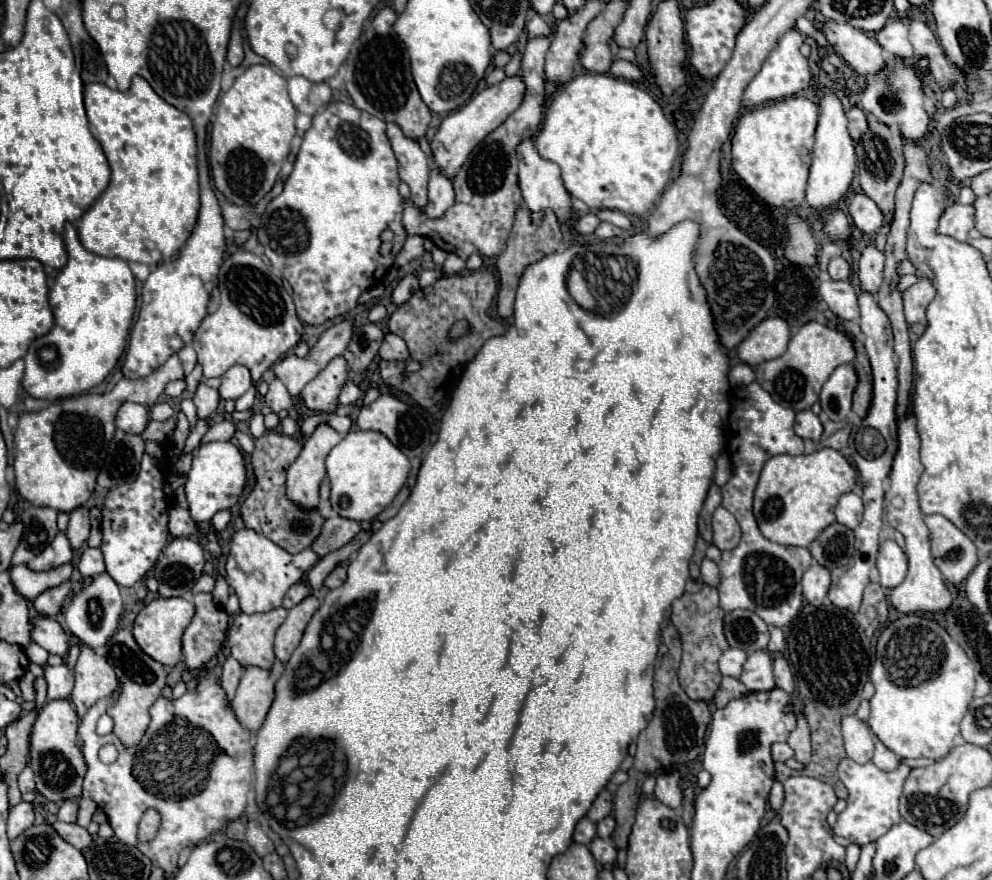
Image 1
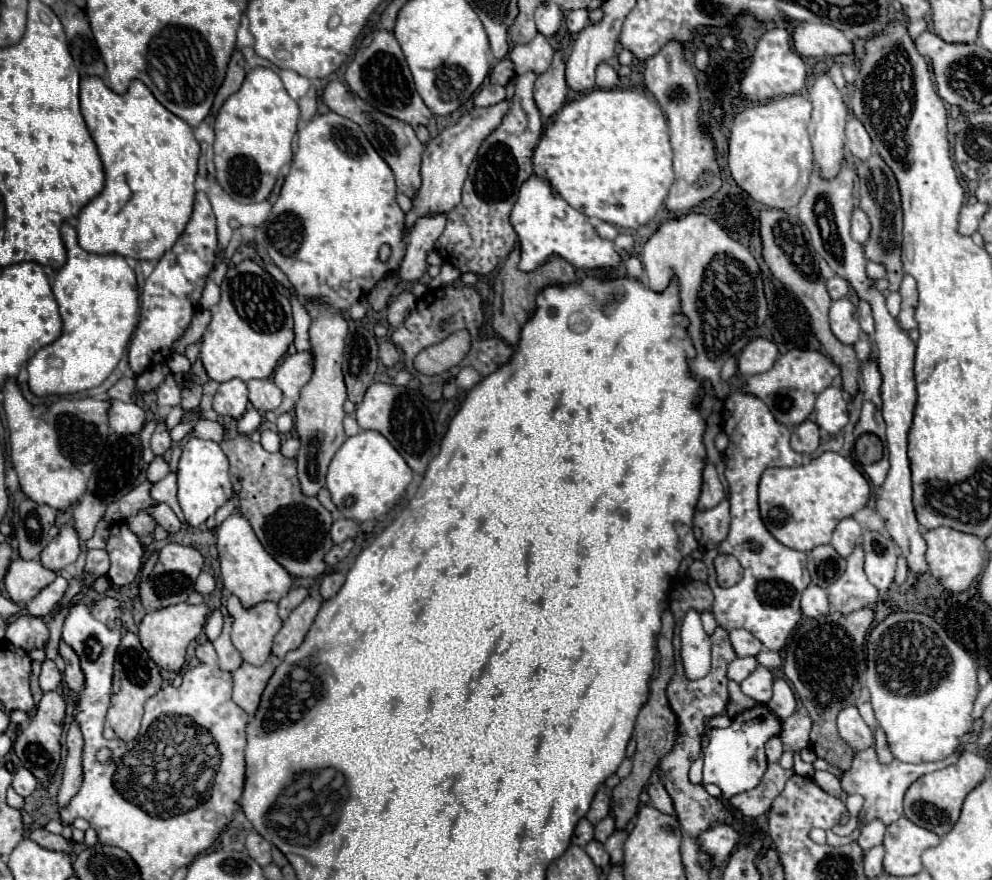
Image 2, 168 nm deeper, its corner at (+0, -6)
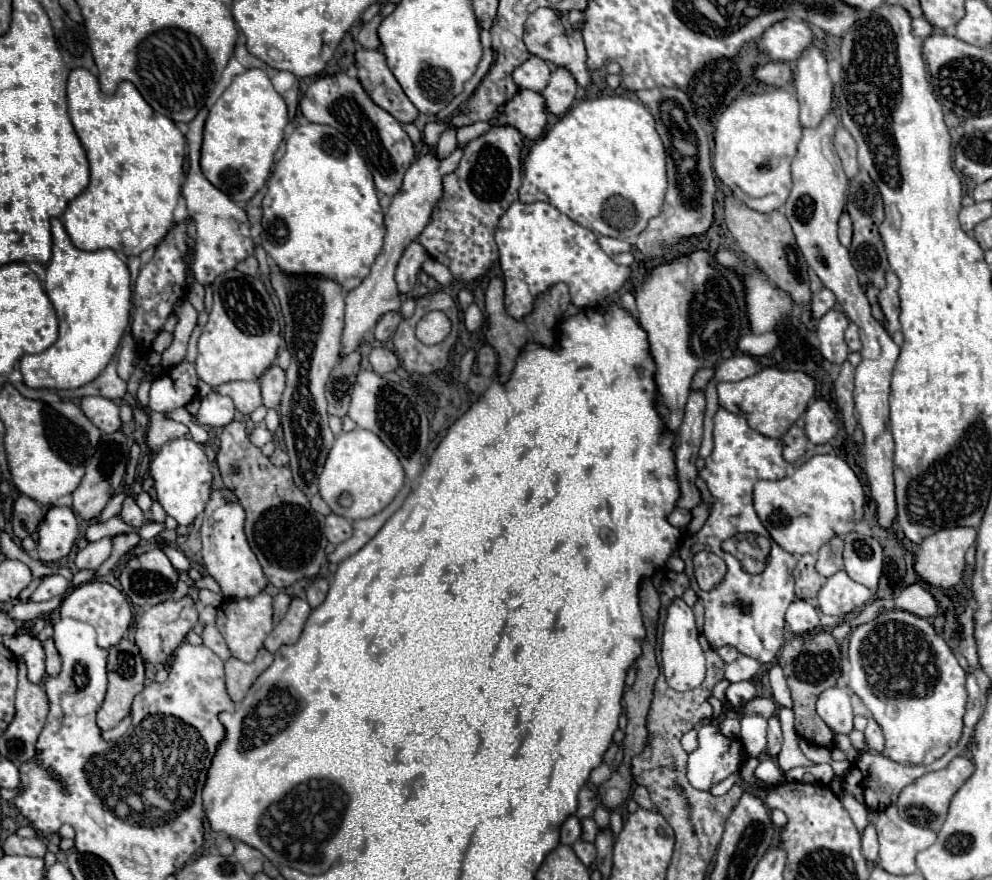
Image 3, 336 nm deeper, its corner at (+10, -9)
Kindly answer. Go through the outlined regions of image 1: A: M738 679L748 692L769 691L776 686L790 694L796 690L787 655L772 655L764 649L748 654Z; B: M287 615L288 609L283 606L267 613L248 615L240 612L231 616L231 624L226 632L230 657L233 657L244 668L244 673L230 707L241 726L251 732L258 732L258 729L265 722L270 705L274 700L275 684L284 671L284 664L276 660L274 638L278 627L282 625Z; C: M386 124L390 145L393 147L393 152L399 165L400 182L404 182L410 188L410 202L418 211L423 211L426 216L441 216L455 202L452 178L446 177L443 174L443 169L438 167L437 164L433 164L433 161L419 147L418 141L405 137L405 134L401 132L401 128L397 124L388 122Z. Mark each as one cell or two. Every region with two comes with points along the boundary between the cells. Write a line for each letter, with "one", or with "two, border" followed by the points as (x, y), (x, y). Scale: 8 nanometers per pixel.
A: two, border (773, 655), (772, 675), (776, 685)
B: two, border (275, 659), (267, 669), (256, 665), (244, 668)
C: two, border (433, 164), (429, 168), (428, 173), (428, 203), (424, 210)

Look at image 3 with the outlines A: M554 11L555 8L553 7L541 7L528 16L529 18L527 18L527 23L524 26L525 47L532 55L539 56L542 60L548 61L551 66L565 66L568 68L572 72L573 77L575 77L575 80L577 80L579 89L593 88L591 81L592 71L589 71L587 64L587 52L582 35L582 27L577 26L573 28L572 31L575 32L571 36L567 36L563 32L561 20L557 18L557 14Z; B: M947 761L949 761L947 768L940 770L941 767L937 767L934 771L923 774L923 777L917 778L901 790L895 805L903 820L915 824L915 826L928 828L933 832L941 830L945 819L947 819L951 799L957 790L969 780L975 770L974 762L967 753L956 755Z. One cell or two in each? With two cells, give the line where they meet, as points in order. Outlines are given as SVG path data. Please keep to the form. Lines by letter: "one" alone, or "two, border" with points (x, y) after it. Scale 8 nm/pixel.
A: one
B: one

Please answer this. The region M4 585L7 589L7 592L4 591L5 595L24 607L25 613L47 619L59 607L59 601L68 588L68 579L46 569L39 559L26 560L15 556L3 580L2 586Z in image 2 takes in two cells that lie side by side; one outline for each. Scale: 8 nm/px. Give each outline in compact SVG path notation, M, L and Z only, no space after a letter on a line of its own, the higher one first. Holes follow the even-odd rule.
M13 557L9 570L3 580L4 591L14 603L25 607L25 604L36 597L40 591L58 577L56 572L42 566L40 560L26 560Z
M63 576L56 577L49 586L44 587L36 597L25 604L25 613L47 619L59 607L59 601L67 588L68 579Z

